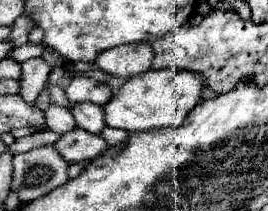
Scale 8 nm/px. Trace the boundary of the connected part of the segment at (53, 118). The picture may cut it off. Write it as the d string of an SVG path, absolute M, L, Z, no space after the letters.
M50 104L44 110L44 118L46 118L48 130L54 130L58 134L70 132L76 126L76 122L72 118L72 112L68 108L64 108L64 106L58 106L58 104Z

